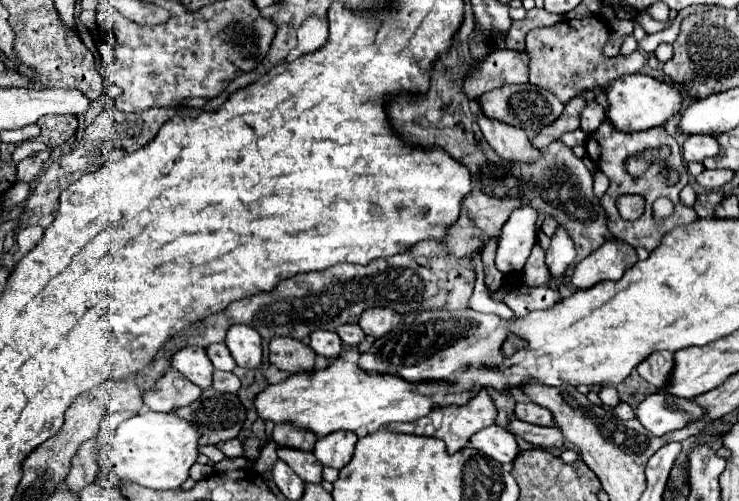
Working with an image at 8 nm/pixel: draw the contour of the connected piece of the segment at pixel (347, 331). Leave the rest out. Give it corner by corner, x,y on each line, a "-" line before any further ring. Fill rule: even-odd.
342,324
340,328
336,328
336,334
342,338
342,342
344,344
348,344
348,346
358,346
358,344
362,344
364,342
364,338
366,338
366,334
362,332
362,328
358,328
358,324

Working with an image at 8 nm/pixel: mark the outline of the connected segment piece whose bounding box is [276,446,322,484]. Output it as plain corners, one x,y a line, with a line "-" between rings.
278,446
276,448
278,458
284,460
304,482
322,482
322,464
316,460
312,452
302,452
298,448
288,448
288,446

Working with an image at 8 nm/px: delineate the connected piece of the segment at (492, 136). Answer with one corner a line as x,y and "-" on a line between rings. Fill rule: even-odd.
478,110
478,124
490,148
498,152
506,160
538,160
542,156
536,148
532,148
526,132
522,128
514,128
500,120
492,120

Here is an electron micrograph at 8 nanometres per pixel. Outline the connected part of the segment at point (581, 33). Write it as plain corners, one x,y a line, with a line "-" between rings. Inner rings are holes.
596,16
580,20
562,20
550,28
536,28
526,36
526,52
530,54
530,84
548,88
564,104
566,100
580,96
582,92
594,92
600,88
606,92
606,86
618,80
624,74
636,74
642,70
646,58
640,50
630,56
606,58
602,46
608,42
608,26

